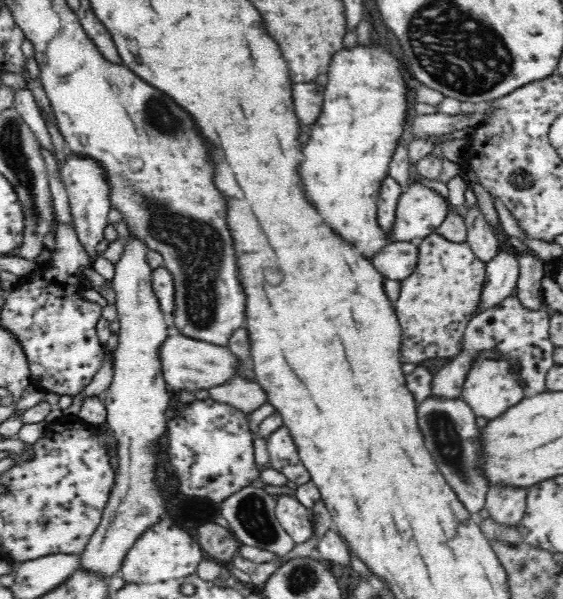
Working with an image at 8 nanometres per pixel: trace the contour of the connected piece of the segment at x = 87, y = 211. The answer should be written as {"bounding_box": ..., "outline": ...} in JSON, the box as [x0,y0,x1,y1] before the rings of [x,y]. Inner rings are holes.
{"bounding_box":[61,153,111,262],"outline":[[[69,153],[68,156],[69,159],[61,171],[61,178],[69,196],[72,222],[76,227],[76,233],[93,262],[94,251],[98,251],[98,242],[105,239],[104,228],[107,225],[107,214],[111,209],[109,201],[110,186],[101,174],[101,168],[93,160],[78,158]]]}

